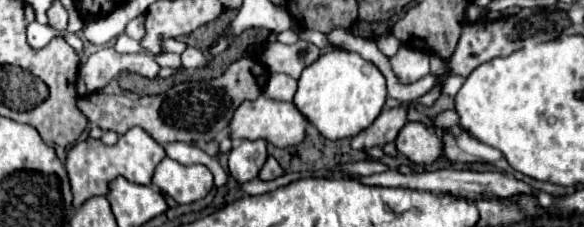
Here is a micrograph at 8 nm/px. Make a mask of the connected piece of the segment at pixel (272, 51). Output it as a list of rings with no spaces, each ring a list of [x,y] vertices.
[[[298,39],[294,45],[284,43],[270,43],[260,61],[266,65],[270,73],[288,73],[294,79],[300,77],[302,69],[314,63],[320,55],[320,49],[304,39]]]

